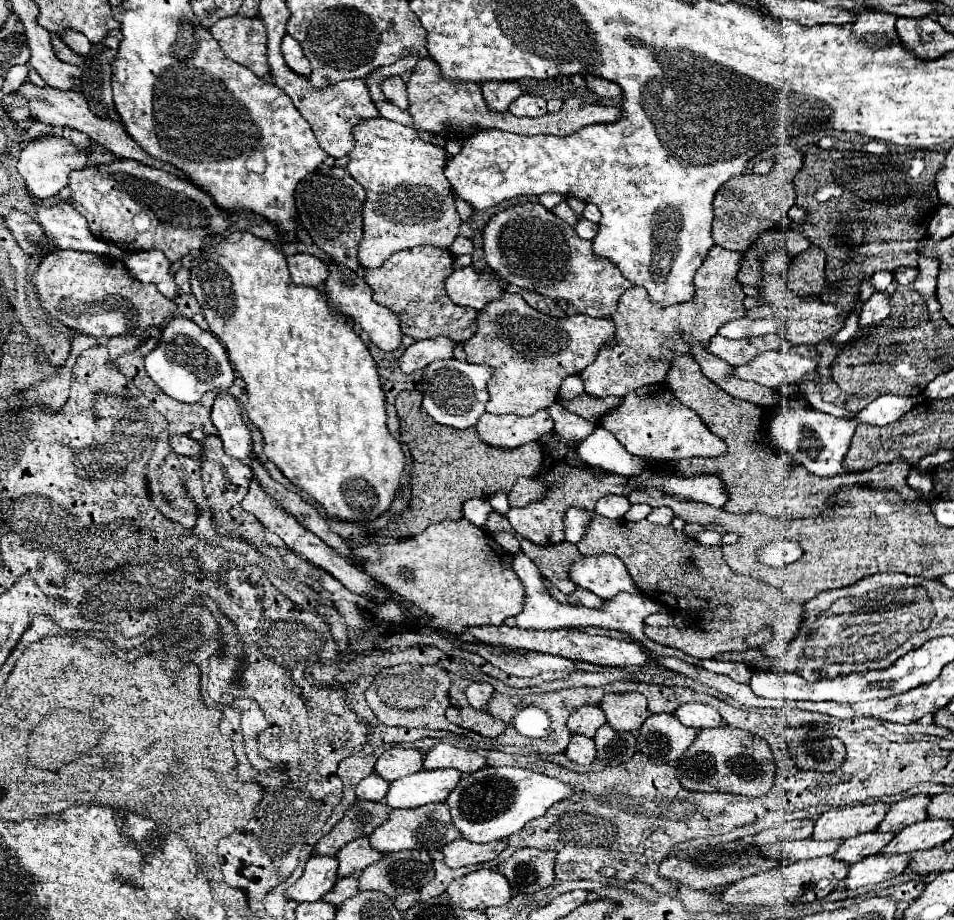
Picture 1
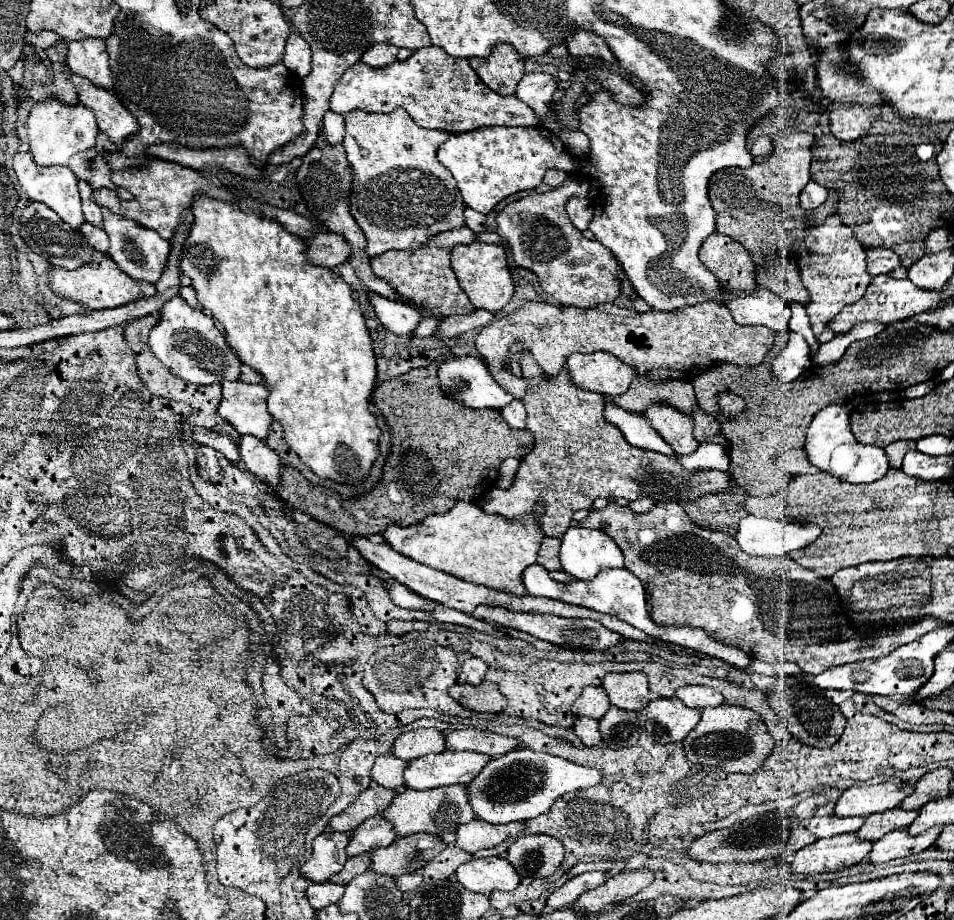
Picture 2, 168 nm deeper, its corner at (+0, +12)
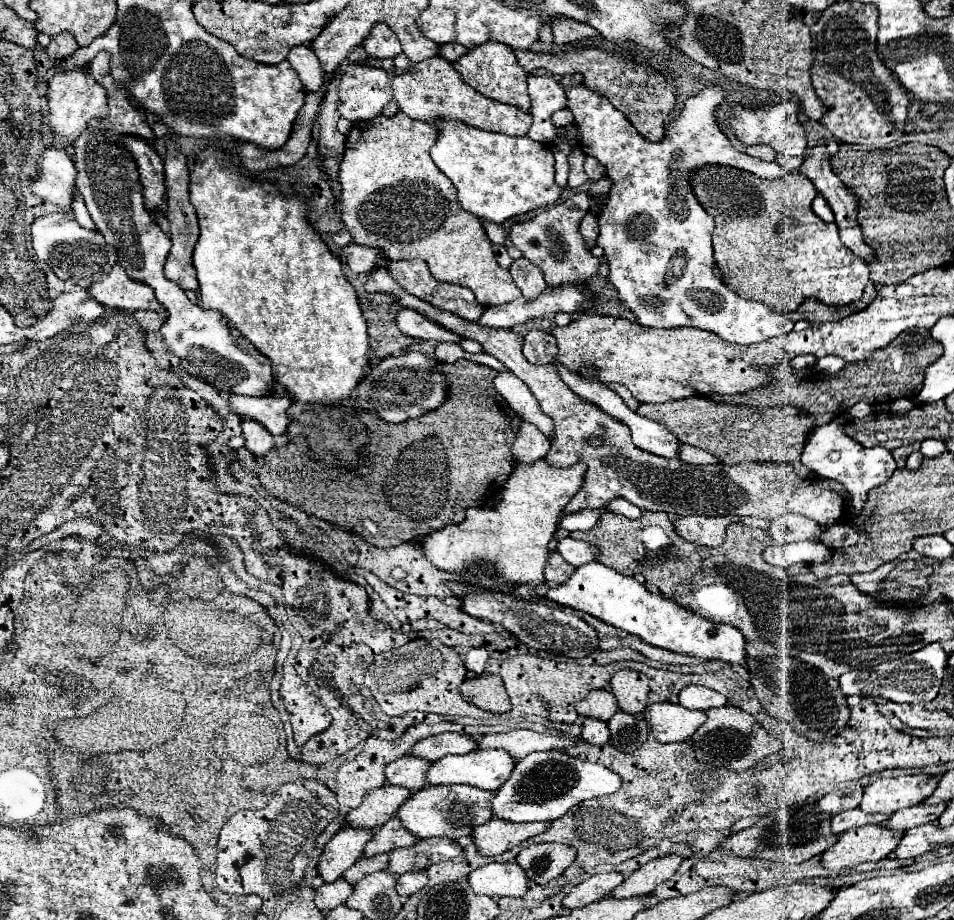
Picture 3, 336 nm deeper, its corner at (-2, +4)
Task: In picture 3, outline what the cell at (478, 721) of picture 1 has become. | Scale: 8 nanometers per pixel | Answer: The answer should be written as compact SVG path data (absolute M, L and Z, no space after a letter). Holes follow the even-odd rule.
M484 672L484 676L470 678L460 686L460 692L462 692L464 700L468 700L470 704L474 704L482 710L488 710L488 712L502 714L512 708L506 688L504 688L500 676L496 676L496 674Z

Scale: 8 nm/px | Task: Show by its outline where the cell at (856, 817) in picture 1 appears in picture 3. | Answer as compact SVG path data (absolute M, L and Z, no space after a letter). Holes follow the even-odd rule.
M924 772L898 778L880 778L866 788L860 808L864 812L894 814L900 808L924 802L928 796L932 796L936 786L938 780Z

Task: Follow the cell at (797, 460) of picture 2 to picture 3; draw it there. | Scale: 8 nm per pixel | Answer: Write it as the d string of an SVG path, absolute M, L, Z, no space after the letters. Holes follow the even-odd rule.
M692 396L692 398L664 402L664 404L640 404L638 414L664 424L684 444L708 450L710 454L720 456L722 462L726 464L742 464L748 460L790 462L800 476L812 474L800 462L806 436L812 430L812 418L802 410L796 410L796 406L780 406L780 408L732 406L702 396Z

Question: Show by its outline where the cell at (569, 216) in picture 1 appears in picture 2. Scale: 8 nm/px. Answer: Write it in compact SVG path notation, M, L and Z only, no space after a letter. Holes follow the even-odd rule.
M570 198L566 202L566 212L578 230L586 230L592 220L592 202L586 198Z

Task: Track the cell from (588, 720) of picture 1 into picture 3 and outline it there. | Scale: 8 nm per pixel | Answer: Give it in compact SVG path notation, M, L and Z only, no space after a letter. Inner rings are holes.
M592 690L584 700L576 702L576 712L582 716L592 716L592 718L600 718L600 720L610 720L612 714L616 714L618 710L618 702L616 696L608 690Z

